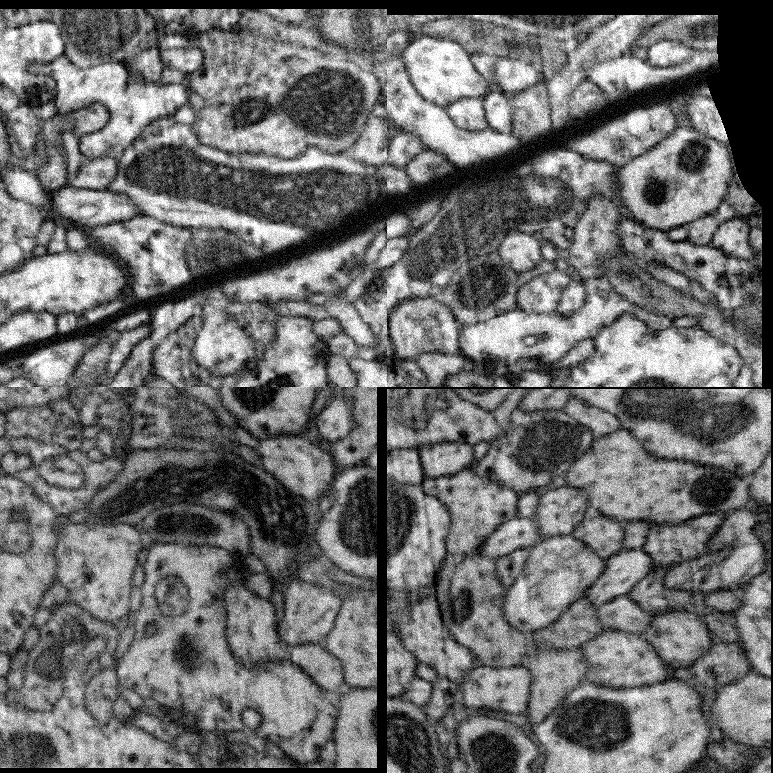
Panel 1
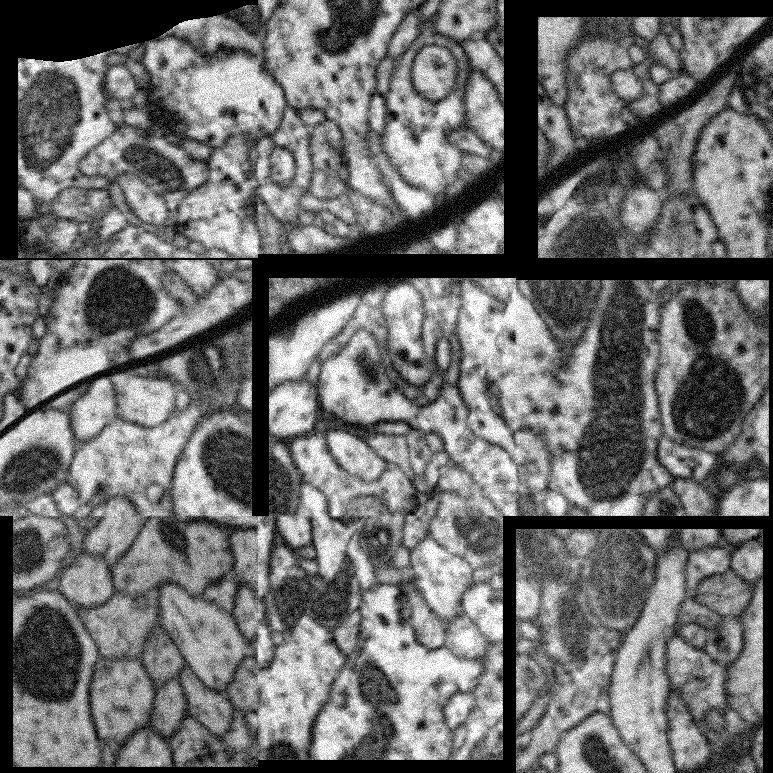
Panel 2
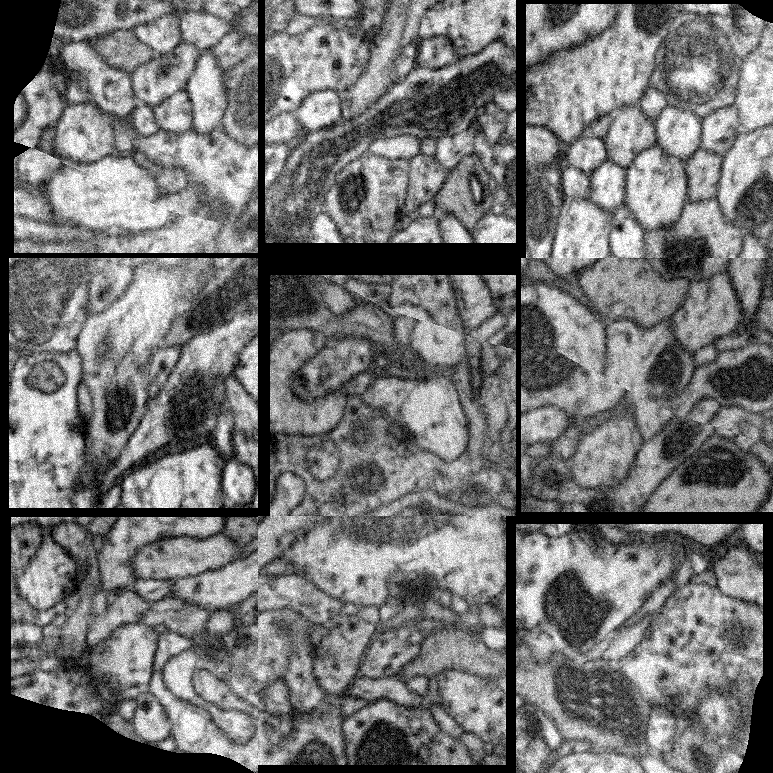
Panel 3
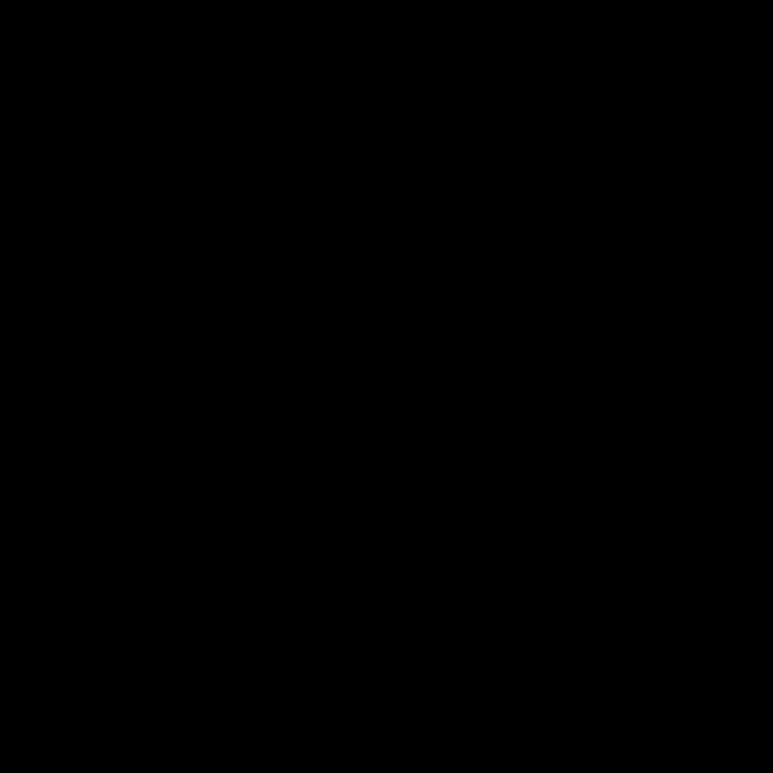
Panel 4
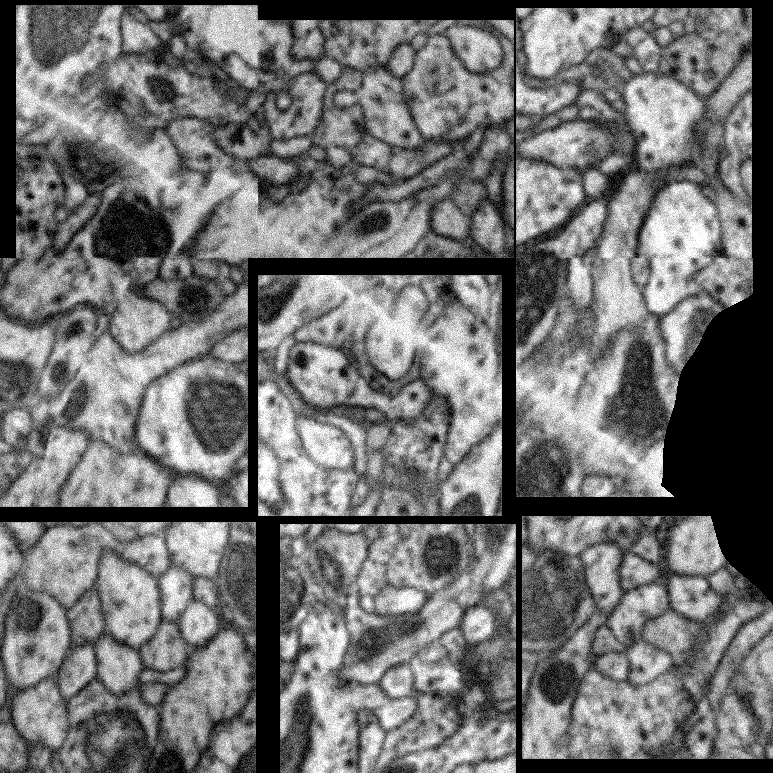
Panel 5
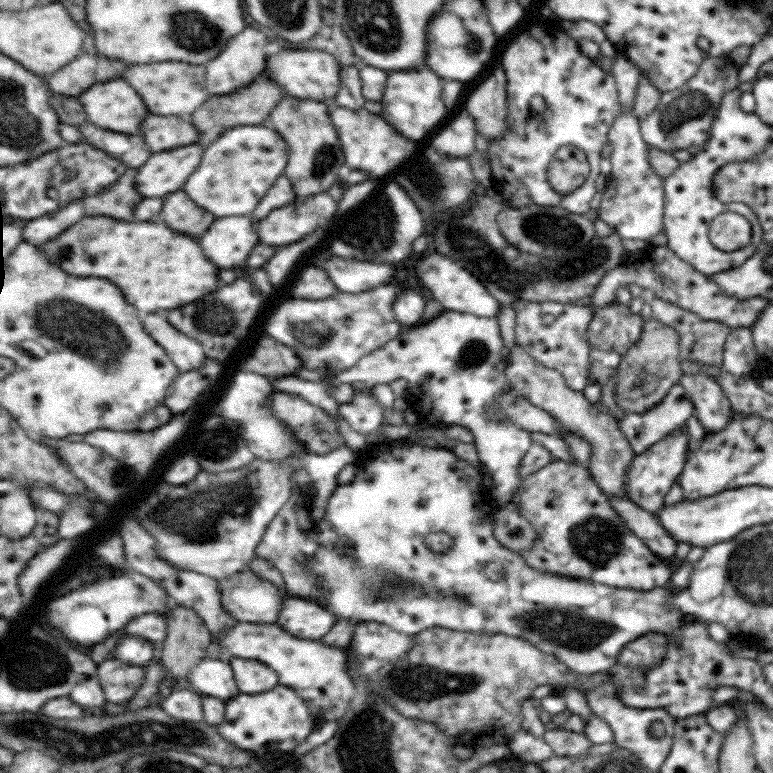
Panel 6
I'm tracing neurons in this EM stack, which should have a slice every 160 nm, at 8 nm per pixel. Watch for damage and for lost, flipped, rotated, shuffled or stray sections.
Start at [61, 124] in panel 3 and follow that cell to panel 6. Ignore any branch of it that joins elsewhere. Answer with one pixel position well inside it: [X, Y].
[268, 724]

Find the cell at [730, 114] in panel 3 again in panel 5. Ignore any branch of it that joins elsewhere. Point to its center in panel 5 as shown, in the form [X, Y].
[80, 667]

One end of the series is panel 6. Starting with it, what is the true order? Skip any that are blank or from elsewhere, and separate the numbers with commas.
6, 1, 2, 5, 3

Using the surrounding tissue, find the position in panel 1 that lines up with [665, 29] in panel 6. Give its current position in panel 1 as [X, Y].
[89, 737]

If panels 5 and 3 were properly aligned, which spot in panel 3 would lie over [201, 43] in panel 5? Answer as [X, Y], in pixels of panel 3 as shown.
[461, 752]

